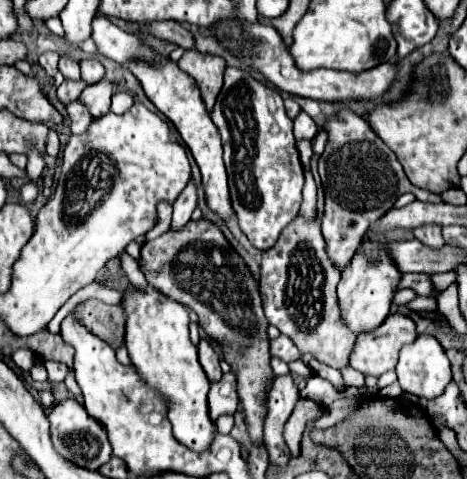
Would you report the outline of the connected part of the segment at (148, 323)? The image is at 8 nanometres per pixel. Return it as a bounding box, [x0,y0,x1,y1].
[120,287,216,451]

